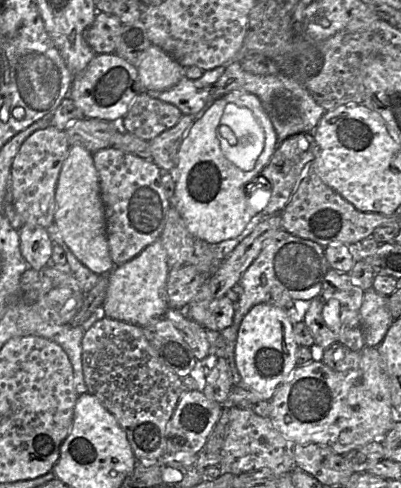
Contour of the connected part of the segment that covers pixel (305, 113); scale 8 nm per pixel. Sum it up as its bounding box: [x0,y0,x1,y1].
[207,61,326,147]

